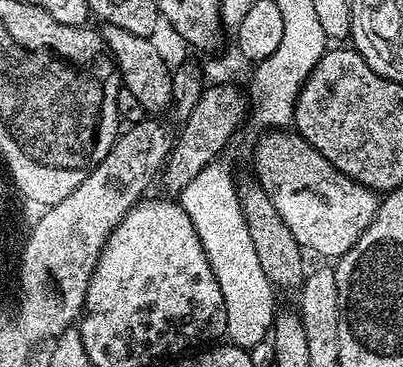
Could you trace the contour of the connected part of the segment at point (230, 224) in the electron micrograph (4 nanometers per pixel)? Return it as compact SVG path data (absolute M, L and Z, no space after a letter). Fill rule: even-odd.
M215 159L204 167L204 171L200 175L196 175L196 179L192 179L192 183L188 183L188 187L184 187L184 191L180 194L180 204L184 207L184 211L190 219L192 219L192 227L196 227L196 235L200 235L200 243L204 247L204 251L208 255L208 263L212 267L212 271L216 275L216 281L220 283L220 291L224 295L224 303L226 304L226 331L225 336L229 338L235 345L239 345L241 349L247 351L253 350L253 345L258 345L262 340L271 336L276 310L274 310L274 296L276 290L271 285L268 275L264 275L264 271L260 267L260 259L256 259L256 247L252 247L252 235L248 235L248 223L244 223L244 211L240 205L238 198L238 186L236 184L236 174L222 162L222 159Z

